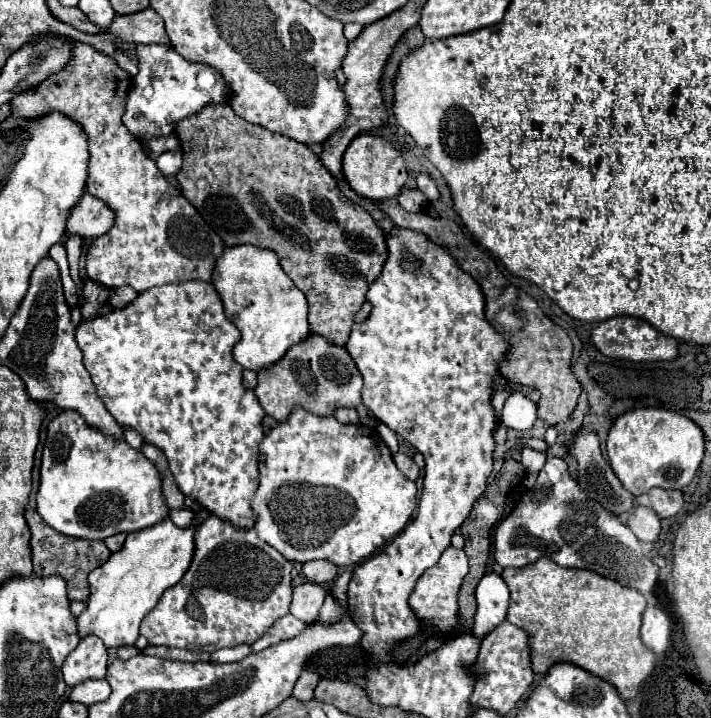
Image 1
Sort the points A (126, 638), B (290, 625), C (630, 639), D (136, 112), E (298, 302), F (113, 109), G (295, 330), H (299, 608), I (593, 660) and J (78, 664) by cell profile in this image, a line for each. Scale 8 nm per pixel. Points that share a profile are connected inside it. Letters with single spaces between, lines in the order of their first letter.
A
B
C I
D
E G
F
H
J

